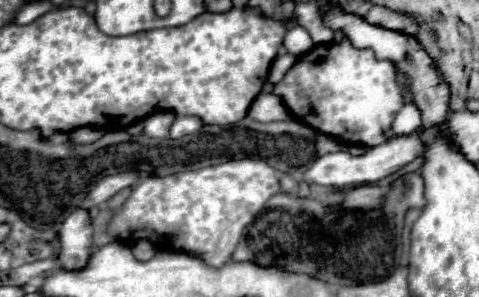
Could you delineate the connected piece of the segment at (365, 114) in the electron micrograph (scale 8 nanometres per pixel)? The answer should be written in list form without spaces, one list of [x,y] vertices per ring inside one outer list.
[[[348,39],[340,45],[316,45],[310,53],[298,59],[298,63],[286,73],[284,81],[274,87],[274,93],[282,97],[284,105],[302,123],[336,137],[346,145],[380,145],[390,139],[390,123],[394,115],[404,107],[402,89],[396,81],[396,69],[390,61],[378,61],[368,49],[354,49]]]

